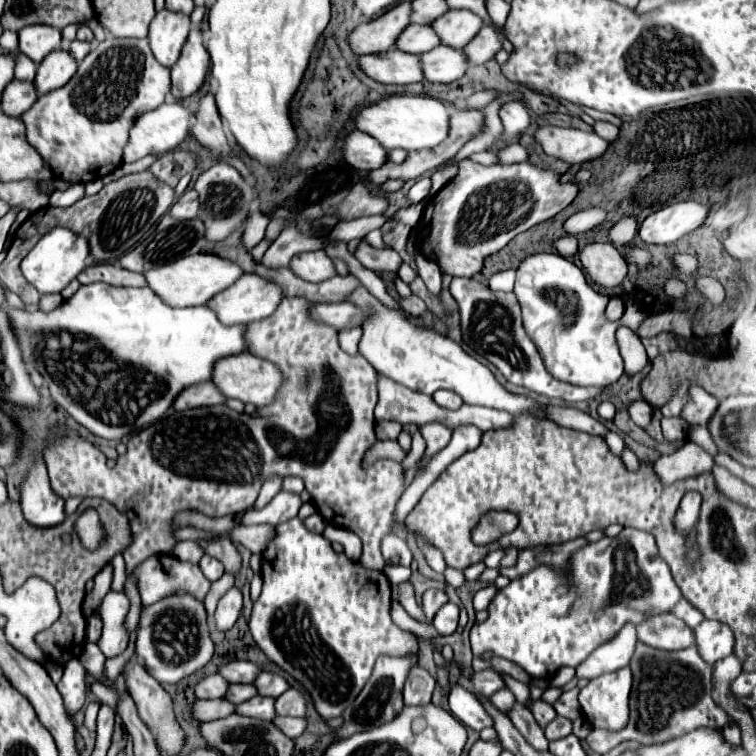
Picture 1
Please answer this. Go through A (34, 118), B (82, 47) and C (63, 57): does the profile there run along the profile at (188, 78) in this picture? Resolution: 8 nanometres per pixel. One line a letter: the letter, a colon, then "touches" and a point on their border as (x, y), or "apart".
A: touches (170, 83)
B: apart
C: apart

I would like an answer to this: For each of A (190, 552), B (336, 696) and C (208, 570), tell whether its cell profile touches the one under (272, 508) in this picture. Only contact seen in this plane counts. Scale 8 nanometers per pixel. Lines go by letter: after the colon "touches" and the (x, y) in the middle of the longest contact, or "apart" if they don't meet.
A: apart
B: touches (286, 521)
C: apart

